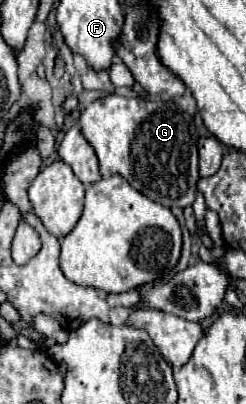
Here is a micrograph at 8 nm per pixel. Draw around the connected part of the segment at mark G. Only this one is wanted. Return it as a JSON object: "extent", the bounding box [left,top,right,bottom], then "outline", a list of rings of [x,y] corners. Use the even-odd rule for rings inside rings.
{"extent":[79,93,199,207],"outline":[[[117,93],[105,95],[91,105],[87,105],[79,117],[81,131],[85,139],[93,145],[97,157],[99,157],[99,169],[103,177],[111,177],[115,173],[123,175],[129,185],[149,199],[165,205],[165,207],[187,207],[193,205],[197,195],[197,181],[199,181],[199,169],[197,169],[197,131],[193,117],[177,107],[175,103],[163,103],[163,101],[145,101],[141,97],[121,97]]]}

